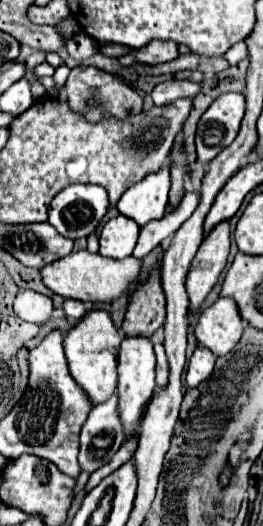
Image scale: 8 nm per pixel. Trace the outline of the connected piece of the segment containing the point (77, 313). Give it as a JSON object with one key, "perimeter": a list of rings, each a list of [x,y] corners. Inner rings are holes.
{"perimeter":[[[65,299],[65,301],[63,301],[63,313],[65,313],[67,319],[79,321],[79,317],[85,313],[85,303],[73,301],[73,299]]]}

